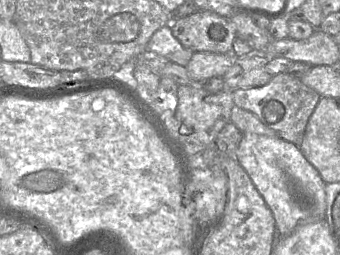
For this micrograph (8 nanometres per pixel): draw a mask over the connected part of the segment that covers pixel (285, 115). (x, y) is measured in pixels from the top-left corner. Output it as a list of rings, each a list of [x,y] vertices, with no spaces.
[[[288,72],[279,73],[262,86],[232,91],[234,105],[252,112],[279,137],[299,146],[303,140],[307,123],[321,96],[306,86],[301,79]]]

